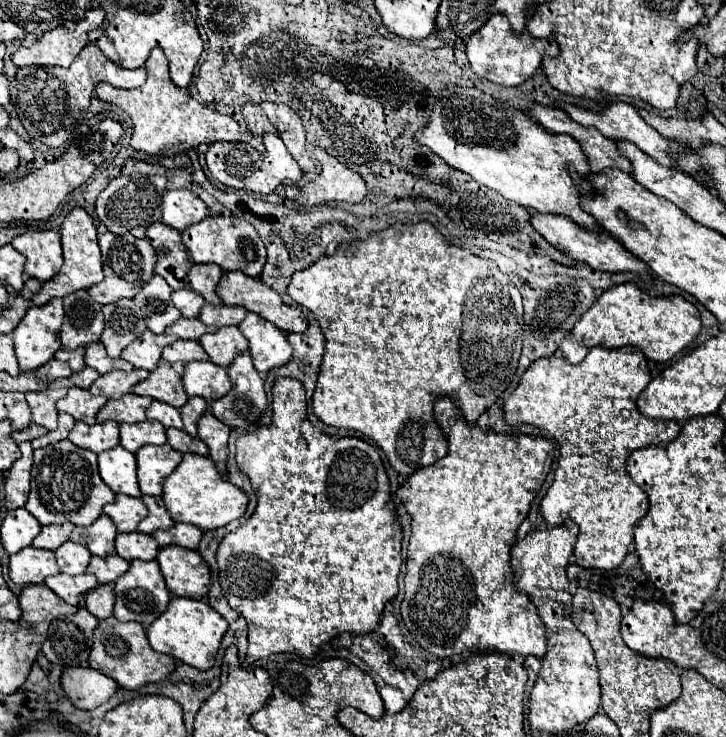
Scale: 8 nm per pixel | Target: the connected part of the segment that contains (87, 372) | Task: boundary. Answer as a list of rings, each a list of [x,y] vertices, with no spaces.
[[[84,368],[82,372],[76,372],[76,374],[72,374],[72,376],[68,376],[68,378],[60,378],[60,380],[54,380],[52,384],[50,384],[50,388],[74,388],[74,386],[78,386],[78,388],[90,388],[90,384],[98,378],[100,374],[96,372],[96,370],[92,370],[92,368]]]

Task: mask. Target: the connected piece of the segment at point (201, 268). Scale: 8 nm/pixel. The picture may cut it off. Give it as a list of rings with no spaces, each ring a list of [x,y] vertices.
[[[194,264],[188,272],[188,282],[190,282],[190,288],[198,292],[208,304],[222,306],[216,294],[216,284],[220,282],[222,274],[224,274],[222,268],[216,264]]]

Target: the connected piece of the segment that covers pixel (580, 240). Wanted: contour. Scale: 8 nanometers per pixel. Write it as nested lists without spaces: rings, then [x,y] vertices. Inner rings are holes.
[[[534,214],[532,216],[532,226],[540,236],[548,240],[556,250],[568,254],[570,258],[584,262],[592,266],[594,270],[604,270],[604,272],[638,272],[644,282],[650,282],[652,276],[646,268],[644,262],[640,262],[634,254],[630,254],[624,246],[620,246],[618,240],[614,240],[608,232],[590,232],[576,222],[572,222],[568,216],[556,216],[556,214]]]

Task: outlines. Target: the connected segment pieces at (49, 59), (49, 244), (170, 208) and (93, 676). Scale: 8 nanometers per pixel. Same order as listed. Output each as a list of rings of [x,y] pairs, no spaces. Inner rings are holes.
[[[92,8],[78,22],[64,22],[42,34],[30,48],[12,54],[16,66],[64,66],[68,68],[80,50],[88,44],[88,32],[104,22],[104,10]]]
[[[54,230],[26,232],[12,240],[12,246],[26,256],[24,272],[40,282],[48,282],[62,268],[60,234]]]
[[[166,190],[162,198],[162,222],[184,230],[208,216],[206,204],[190,190]]]
[[[68,668],[62,674],[62,688],[80,710],[92,710],[104,704],[116,690],[118,684],[94,668]]]

